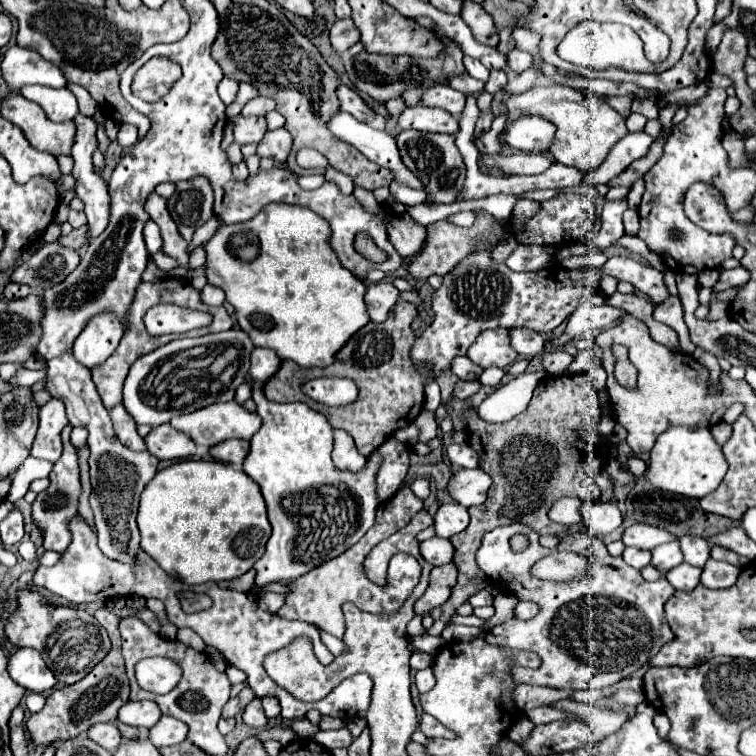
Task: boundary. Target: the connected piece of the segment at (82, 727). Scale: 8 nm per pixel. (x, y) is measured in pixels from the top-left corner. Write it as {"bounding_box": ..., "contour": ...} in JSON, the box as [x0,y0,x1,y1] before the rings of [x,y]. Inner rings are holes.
{"bounding_box":[27,606,129,746],"contour":[[[101,606],[95,612],[95,618],[107,630],[107,634],[111,638],[111,644],[113,644],[111,652],[81,682],[53,690],[47,696],[45,708],[37,714],[31,714],[31,718],[27,720],[27,728],[29,728],[33,742],[37,742],[37,744],[47,746],[49,742],[75,738],[75,736],[87,732],[89,726],[93,726],[97,722],[111,722],[117,718],[119,708],[129,700],[129,680],[125,676],[125,666],[123,666],[123,656],[121,656],[119,618],[107,606]]]}

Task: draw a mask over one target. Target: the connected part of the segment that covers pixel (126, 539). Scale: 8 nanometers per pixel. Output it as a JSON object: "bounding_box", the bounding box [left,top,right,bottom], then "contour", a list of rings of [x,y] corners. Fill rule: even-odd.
{"bounding_box":[45,354,159,562],"contour":[[[63,354],[47,364],[45,388],[53,398],[61,398],[67,408],[67,418],[73,426],[85,426],[89,430],[89,466],[91,466],[91,510],[95,514],[95,528],[99,536],[99,548],[105,556],[119,562],[133,562],[133,554],[139,550],[139,530],[137,530],[137,506],[139,494],[157,474],[159,460],[149,452],[131,452],[113,438],[113,426],[109,422],[109,412],[101,402],[101,396],[91,380],[91,372],[77,364],[73,354]]]}

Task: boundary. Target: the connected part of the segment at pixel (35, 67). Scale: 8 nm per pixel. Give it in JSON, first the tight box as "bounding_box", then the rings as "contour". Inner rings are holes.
{"bounding_box":[1,46,67,92],"contour":[[[11,46],[5,52],[1,74],[11,92],[19,92],[21,86],[27,84],[45,84],[53,88],[67,86],[67,78],[57,66],[45,62],[39,54],[33,54],[33,50],[21,50],[19,46]]]}

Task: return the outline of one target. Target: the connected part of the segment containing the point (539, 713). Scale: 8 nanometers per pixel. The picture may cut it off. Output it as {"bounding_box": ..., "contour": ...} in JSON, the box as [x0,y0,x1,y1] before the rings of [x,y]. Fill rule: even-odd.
{"bounding_box":[527,706,571,724],"contour":[[[539,706],[539,708],[529,710],[529,712],[527,712],[527,718],[529,718],[533,724],[549,724],[549,722],[555,722],[555,720],[569,720],[571,716],[567,716],[567,714],[561,712],[561,710],[549,708],[549,706]]]}

